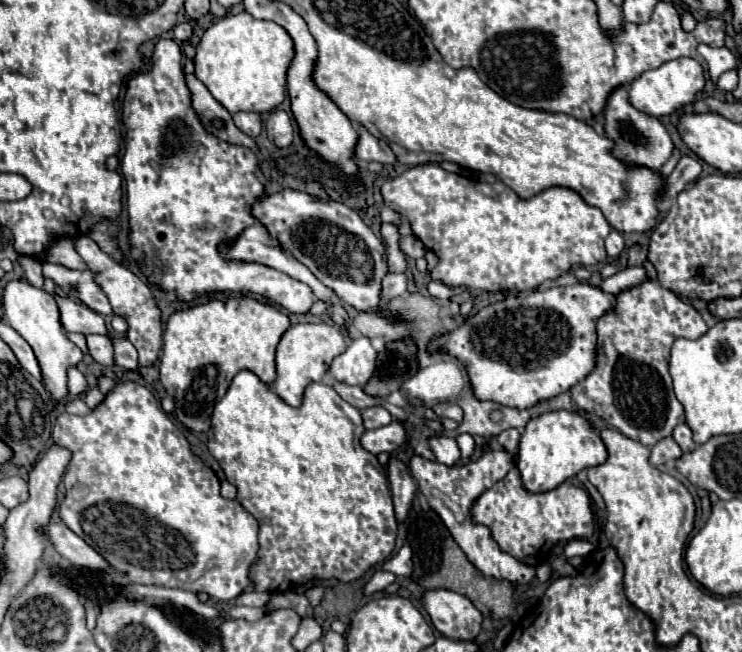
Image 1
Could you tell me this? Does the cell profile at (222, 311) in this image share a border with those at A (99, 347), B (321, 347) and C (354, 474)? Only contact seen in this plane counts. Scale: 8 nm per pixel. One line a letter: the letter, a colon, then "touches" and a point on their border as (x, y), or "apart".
A: apart
B: touches (275, 354)
C: touches (228, 388)

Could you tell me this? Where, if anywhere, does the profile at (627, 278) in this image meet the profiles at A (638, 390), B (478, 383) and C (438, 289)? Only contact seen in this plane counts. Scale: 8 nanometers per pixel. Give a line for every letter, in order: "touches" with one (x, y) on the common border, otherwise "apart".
A: touches (630, 287)
B: touches (605, 291)
C: apart

